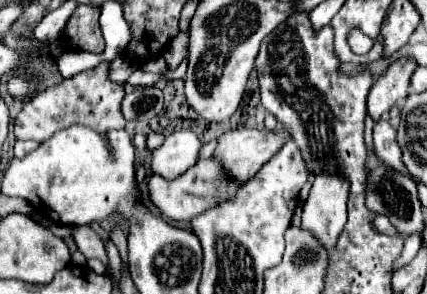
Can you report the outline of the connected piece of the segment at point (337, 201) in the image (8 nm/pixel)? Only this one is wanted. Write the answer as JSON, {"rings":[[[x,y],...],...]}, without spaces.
{"rings":[[[315,173],[313,175],[313,187],[311,193],[303,205],[303,221],[301,227],[309,229],[327,249],[333,249],[337,243],[337,237],[341,235],[341,229],[347,221],[347,193],[349,193],[349,181],[333,175],[333,173]]]}

